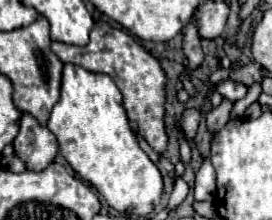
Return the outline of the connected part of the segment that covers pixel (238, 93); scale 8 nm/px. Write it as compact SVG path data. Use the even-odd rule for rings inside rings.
M226 80L226 82L220 82L220 84L216 86L216 90L218 90L224 98L228 98L228 100L236 102L236 100L240 100L240 98L244 98L244 96L246 96L248 86L246 86L246 84L242 84L242 82Z

